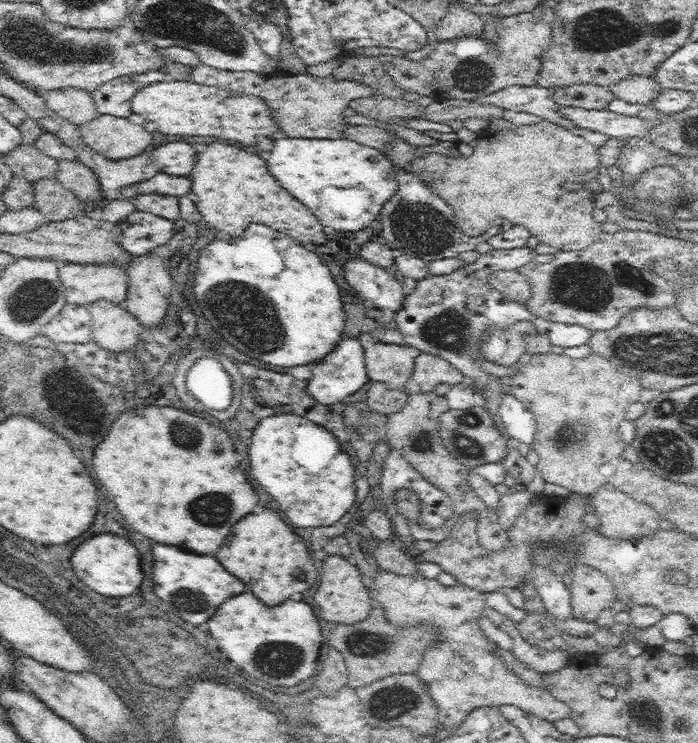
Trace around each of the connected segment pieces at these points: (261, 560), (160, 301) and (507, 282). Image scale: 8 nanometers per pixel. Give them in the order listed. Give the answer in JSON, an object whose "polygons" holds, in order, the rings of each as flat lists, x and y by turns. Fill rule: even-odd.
{"polygons":[[[276,510,250,512,236,522,230,538,216,552,220,564,238,576,248,592,258,596,264,604,278,604,294,592,302,592,316,580,310,554,302,540,284,524]],[[148,252,140,256,133,256,126,264,128,284,125,297,119,302,140,321,144,328,151,329,162,318,168,304,168,294,172,288,172,278,166,270,164,259,156,252]],[[494,269,487,272,487,281,492,290,497,290,512,302,524,304,530,296,529,286,522,271]]]}

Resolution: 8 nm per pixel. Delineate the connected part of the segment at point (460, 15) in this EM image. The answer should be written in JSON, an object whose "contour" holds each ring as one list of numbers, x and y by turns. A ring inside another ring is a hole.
{"contour":[[452,6,448,16,437,25,437,37,441,42,460,38,481,38,484,34,484,21,480,15,463,6]]}

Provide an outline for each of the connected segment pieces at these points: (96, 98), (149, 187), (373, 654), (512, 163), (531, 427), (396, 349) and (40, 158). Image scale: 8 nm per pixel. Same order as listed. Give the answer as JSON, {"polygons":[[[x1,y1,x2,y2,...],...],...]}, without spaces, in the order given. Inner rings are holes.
{"polygons":[[[130,77,110,80,91,93,97,113,116,117,129,117,131,97,136,94,137,85]],[[157,171,151,177,135,183,133,192,135,192,136,196,162,194,180,197,189,194,189,180,186,176,169,175]],[[371,607,367,618,354,624,336,623,326,644,337,650,347,668,347,685,352,688,370,684,394,673,411,673,419,663,426,642,435,639,428,629,396,629,390,627,380,607]],[[496,120,488,137,478,141,469,158,456,159,442,154,430,154,416,160,416,169,453,210,459,231,469,236,480,236,494,219,501,217,513,224,524,226,529,234,562,251,580,251,592,245,601,236,602,225,592,216,592,194,588,190,570,190,569,182,590,180,598,172,598,150,584,137,574,135,562,126,546,120,538,124,517,126,508,120]],[[505,392,502,396,499,413,508,433,520,440,524,448,529,447,537,426,524,401,518,399,514,394]],[[365,332,356,339,363,348,368,381,383,382,388,390,403,389,411,378,414,357,420,352,407,344,386,344]],[[20,143,14,150,2,153,2,157,13,173,29,181,55,174,56,159,38,151,32,144]]]}

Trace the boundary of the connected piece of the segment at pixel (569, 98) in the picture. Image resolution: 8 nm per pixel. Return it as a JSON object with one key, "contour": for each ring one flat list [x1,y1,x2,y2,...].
{"contour":[[572,84,550,87,550,100,556,106,574,106,588,110,602,110,615,98,610,88,594,84]]}

